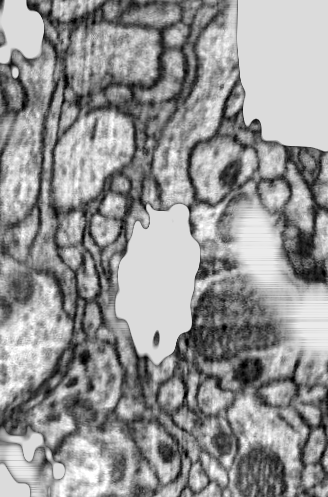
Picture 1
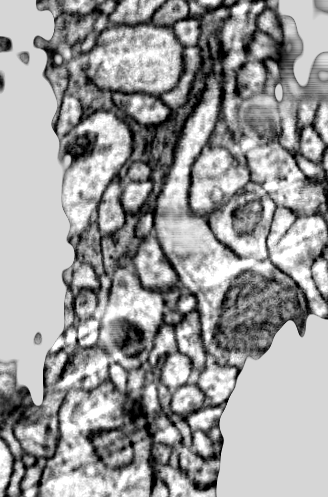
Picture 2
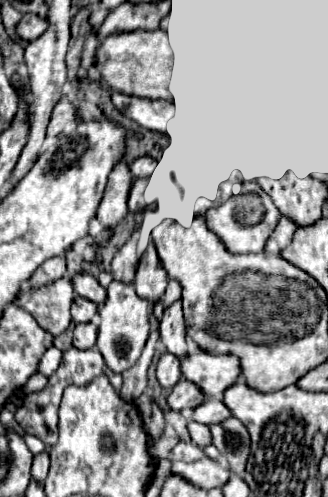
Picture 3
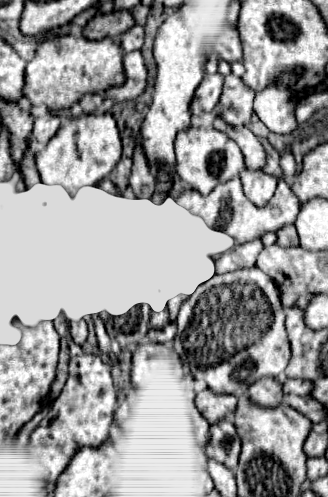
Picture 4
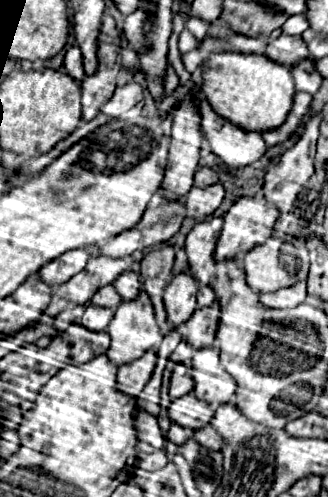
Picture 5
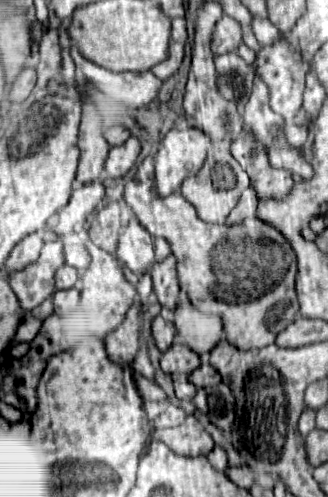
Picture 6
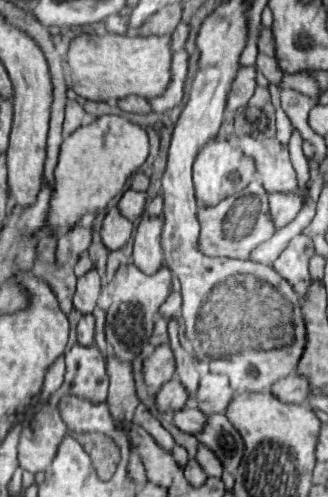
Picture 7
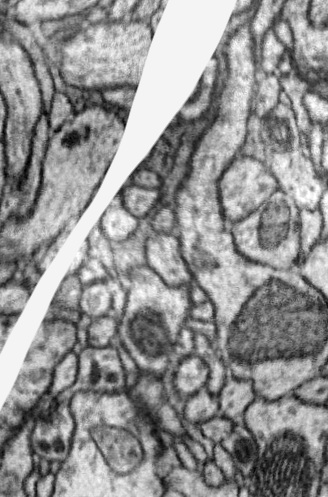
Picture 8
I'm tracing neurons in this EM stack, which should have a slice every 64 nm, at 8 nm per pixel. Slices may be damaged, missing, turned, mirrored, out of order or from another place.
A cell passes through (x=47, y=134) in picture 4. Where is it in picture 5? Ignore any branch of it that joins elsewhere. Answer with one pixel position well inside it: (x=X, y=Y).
(x=131, y=94)

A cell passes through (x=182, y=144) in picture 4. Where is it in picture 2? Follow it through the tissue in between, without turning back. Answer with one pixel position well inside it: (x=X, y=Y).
(x=217, y=176)

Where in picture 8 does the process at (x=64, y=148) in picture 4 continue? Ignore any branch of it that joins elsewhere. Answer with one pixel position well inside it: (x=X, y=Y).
(x=77, y=160)

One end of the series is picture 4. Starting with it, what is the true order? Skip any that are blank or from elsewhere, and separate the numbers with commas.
4, 1, 7, 8, 2, 3, 6, 5

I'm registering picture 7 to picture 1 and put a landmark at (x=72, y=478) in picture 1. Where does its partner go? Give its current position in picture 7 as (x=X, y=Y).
(x=70, y=482)

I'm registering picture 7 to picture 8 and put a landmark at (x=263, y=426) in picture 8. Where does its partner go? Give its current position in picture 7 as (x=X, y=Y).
(x=250, y=421)

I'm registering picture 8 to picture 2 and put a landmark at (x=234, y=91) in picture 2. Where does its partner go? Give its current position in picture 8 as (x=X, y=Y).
(x=257, y=104)

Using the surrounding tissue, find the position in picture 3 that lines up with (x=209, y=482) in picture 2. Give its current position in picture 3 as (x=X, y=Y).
(x=210, y=478)

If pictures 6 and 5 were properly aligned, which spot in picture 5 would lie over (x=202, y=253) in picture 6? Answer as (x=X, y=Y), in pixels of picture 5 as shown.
(x=239, y=318)

